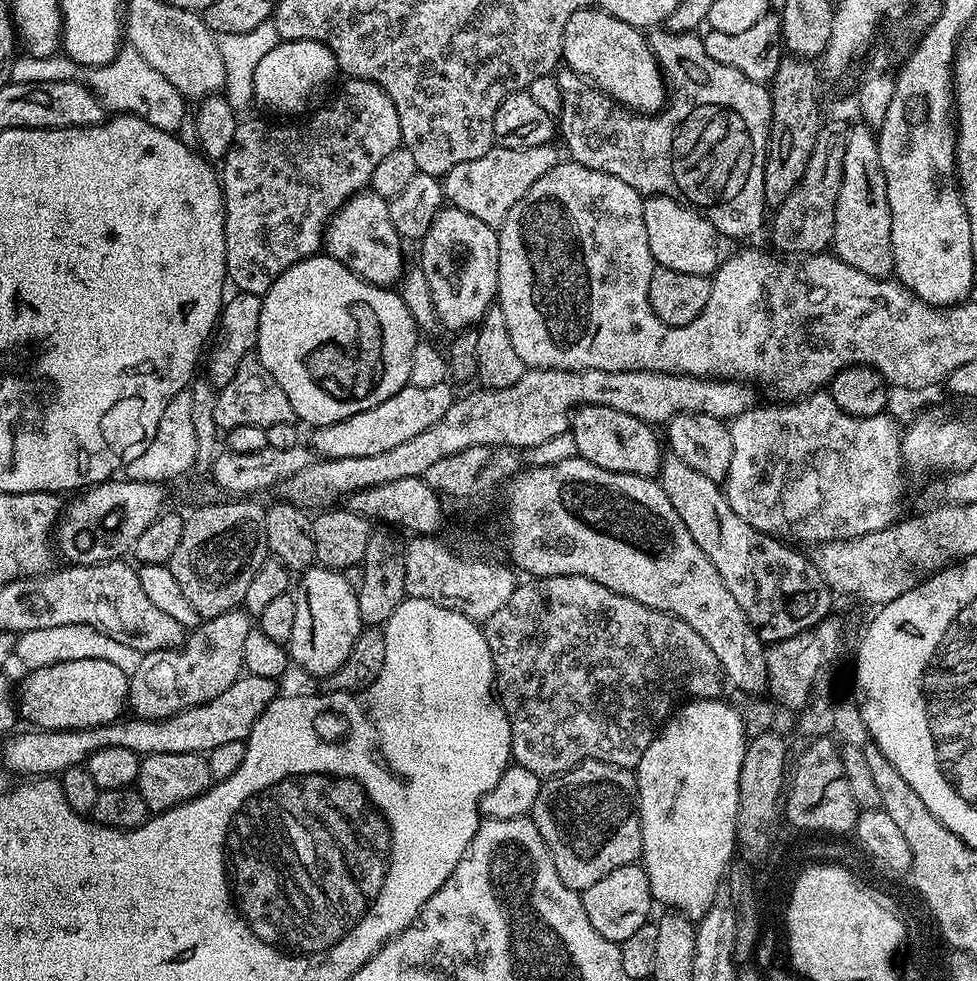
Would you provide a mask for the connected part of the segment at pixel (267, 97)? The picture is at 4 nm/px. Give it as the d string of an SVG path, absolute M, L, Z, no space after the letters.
M280 40L268 54L263 55L254 69L255 103L261 104L268 112L281 112L284 116L296 116L304 111L307 113L335 76L338 76L336 59L322 42Z

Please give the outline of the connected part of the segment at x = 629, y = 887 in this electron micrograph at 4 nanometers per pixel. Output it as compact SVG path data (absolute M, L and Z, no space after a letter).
M639 863L618 866L618 870L606 874L606 878L598 878L594 886L582 893L580 901L586 910L586 918L590 918L590 926L594 926L594 930L598 930L602 938L616 944L630 938L630 934L635 934L643 924L649 923L651 916L648 915L654 909L650 878Z

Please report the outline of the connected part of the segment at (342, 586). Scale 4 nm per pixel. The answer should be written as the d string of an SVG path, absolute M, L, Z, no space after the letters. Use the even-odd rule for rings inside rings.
M323 566L306 569L299 580L300 589L294 592L294 634L290 634L287 642L290 660L304 674L323 678L334 674L334 670L350 658L350 650L354 650L354 642L362 631L357 589L346 583L343 571Z

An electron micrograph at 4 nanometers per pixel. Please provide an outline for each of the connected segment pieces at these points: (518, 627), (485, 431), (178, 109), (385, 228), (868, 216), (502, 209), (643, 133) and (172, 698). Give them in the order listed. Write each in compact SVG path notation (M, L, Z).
M542 576L528 583L532 584L521 583L516 587L514 594L510 594L510 602L506 602L502 610L494 610L491 618L483 621L482 631L490 646L498 703L508 715L512 727L512 760L538 777L558 776L562 772L569 772L578 764L583 764L585 760L600 760L604 764L614 764L617 768L635 769L646 746L650 746L656 733L664 727L674 709L681 703L680 696L693 700L711 700L721 695L720 687L725 687L726 681L714 650L710 650L702 637L696 631L690 630L690 626L686 626L686 622L678 617L671 616L668 612L659 612L657 608L642 606L642 602L634 602L634 598L612 592L590 578Z
M533 368L525 371L524 376L518 378L518 382L514 382L514 386L506 386L506 390L484 388L479 390L480 392L472 392L469 396L462 397L461 400L460 397L453 399L450 410L446 410L446 414L442 414L442 418L438 418L438 422L434 422L434 426L422 430L422 434L414 434L414 438L400 443L399 446L393 446L391 450L382 450L382 454L366 454L366 458L338 458L337 460L326 458L321 462L314 462L310 466L306 466L306 470L298 470L298 474L294 474L289 480L285 480L282 488L283 491L288 491L287 499L291 503L298 504L305 510L324 510L349 496L353 496L358 490L366 490L370 486L382 486L382 482L398 482L398 478L414 478L415 476L423 478L426 470L430 470L430 466L434 466L434 462L442 462L442 458L450 458L450 454L458 454L462 450L470 450L470 446L490 446L491 448L511 448L513 450L527 450L534 446L542 446L542 442L550 442L550 438L558 438L558 434L569 431L573 412L584 404L586 406L610 406L610 410L622 410L622 414L630 414L634 418L645 420L645 422L653 426L667 425L668 421L678 414L710 414L710 418L718 418L728 422L735 417L741 416L743 412L748 412L751 408L757 407L758 400L756 400L755 390L757 391L748 382L722 380L706 376L675 376L669 372L639 372L638 370L578 370L577 372L567 372L566 370Z
M130 46L121 47L112 60L85 67L83 72L83 83L103 102L109 113L137 116L150 122L150 126L171 133L175 133L184 120L184 95L174 90L174 86L170 86L170 82L166 82L166 78L162 78L162 74Z
M371 190L350 197L332 215L328 227L324 230L323 247L327 255L347 264L355 276L361 276L369 284L392 286L403 277L406 265L404 265L404 252L400 249L400 244L402 245L402 237L397 234L390 222L388 201Z
M863 122L848 129L846 158L842 161L842 186L834 206L834 234L831 247L842 262L871 276L888 278L894 272L890 242L890 202L886 198L886 178L882 170L877 133Z
M552 144L530 146L529 148L501 148L494 146L482 158L474 158L470 162L458 162L442 178L444 199L458 210L466 210L466 214L474 214L474 218L486 222L490 227L499 229L504 223L506 214L517 202L558 163L555 147Z
M657 26L647 33L648 45L660 63L660 71L664 74L667 87L671 89L670 95L663 108L655 114L634 114L631 108L618 104L612 96L607 96L601 88L596 87L591 80L579 76L571 70L560 70L555 73L558 82L558 90L562 90L562 104L558 117L558 136L564 139L568 152L573 161L590 170L602 170L606 174L614 174L614 178L622 178L626 186L634 186L640 195L647 198L650 196L668 196L672 200L679 200L687 204L689 208L695 208L697 212L706 217L716 227L717 233L724 236L752 236L760 227L765 227L766 205L764 202L764 167L766 166L766 150L770 138L770 126L772 125L772 93L765 85L754 82L754 78L746 78L742 70L734 70L734 66L724 66L722 62L714 62L710 54L706 54L706 46L703 39L695 31L670 32L667 27Z
M233 610L197 624L187 633L184 643L178 648L163 648L157 652L143 653L138 670L130 673L127 707L131 711L133 708L136 711L133 713L141 720L164 720L167 716L176 716L187 708L210 702L210 698L218 698L222 690L229 688L242 675L242 646L246 643L246 634L253 630L253 617L243 610Z

